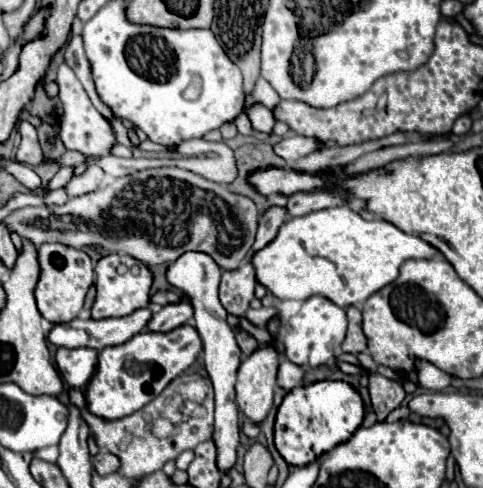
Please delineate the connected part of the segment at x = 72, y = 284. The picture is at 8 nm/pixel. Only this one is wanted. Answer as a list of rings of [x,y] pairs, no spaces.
[[[42,244],[40,252],[40,280],[36,286],[36,302],[46,320],[52,324],[74,320],[84,306],[84,296],[92,286],[92,260],[86,252],[64,244]]]

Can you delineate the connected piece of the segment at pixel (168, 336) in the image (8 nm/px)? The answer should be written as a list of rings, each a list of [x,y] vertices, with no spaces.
[[[190,324],[178,326],[170,332],[138,332],[132,340],[120,346],[108,346],[100,352],[98,370],[86,386],[86,400],[90,412],[106,420],[124,418],[148,402],[152,402],[180,372],[192,366],[202,350],[202,338]]]

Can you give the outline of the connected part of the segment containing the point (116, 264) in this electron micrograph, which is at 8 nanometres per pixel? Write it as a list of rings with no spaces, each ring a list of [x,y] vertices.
[[[108,254],[96,262],[96,302],[92,306],[92,318],[110,318],[110,316],[128,316],[138,308],[148,308],[150,304],[150,286],[152,286],[150,268],[126,254]]]

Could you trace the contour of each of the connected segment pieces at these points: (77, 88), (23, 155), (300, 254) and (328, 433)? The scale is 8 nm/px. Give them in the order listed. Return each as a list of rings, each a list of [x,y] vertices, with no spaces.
[[[60,64],[58,68],[58,78],[56,78],[58,86],[60,86],[60,106],[64,110],[64,118],[62,118],[62,142],[66,144],[68,150],[78,150],[78,152],[84,152],[84,154],[90,154],[90,156],[106,156],[110,154],[110,148],[112,144],[116,142],[114,140],[114,134],[110,130],[110,124],[108,120],[92,106],[88,94],[84,92],[80,80],[76,78],[76,74],[72,72],[72,68],[68,68],[66,64]]]
[[[20,120],[18,130],[22,134],[22,142],[20,142],[20,148],[16,152],[16,162],[20,162],[20,164],[42,164],[42,162],[46,162],[42,148],[38,144],[38,136],[36,136],[34,126],[26,120]]]
[[[348,204],[326,208],[320,212],[312,212],[308,216],[292,218],[282,224],[278,236],[260,252],[252,256],[252,262],[256,264],[256,278],[260,284],[268,288],[276,298],[280,300],[308,300],[314,294],[320,294],[328,300],[332,300],[340,308],[348,308],[356,302],[368,300],[374,292],[380,288],[392,284],[398,274],[400,266],[410,258],[436,258],[442,256],[434,246],[420,240],[414,234],[406,234],[394,224],[374,218],[364,220],[358,212],[354,212]]]
[[[320,380],[308,386],[292,388],[276,414],[274,442],[282,458],[290,466],[306,466],[316,462],[334,446],[346,442],[364,420],[364,400],[360,392],[342,380]]]

